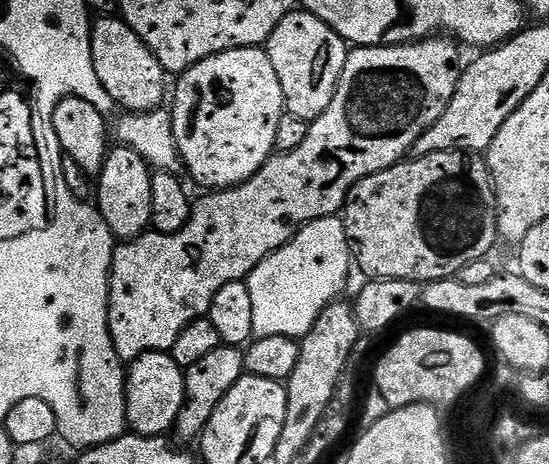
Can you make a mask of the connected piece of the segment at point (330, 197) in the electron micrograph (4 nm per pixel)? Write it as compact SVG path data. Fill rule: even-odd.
M433 36L427 40L410 42L403 46L358 46L348 51L346 68L338 80L338 88L334 92L334 100L330 100L330 108L322 112L315 122L307 127L308 130L301 140L300 146L293 150L288 150L285 154L281 152L273 153L272 157L265 162L264 166L250 180L246 180L241 186L229 186L228 189L219 192L208 192L201 202L197 201L192 207L190 220L178 232L173 234L157 234L155 232L145 232L135 241L128 240L123 244L117 245L113 249L112 272L108 279L108 331L112 337L112 349L120 357L121 363L131 364L144 354L154 354L157 352L171 351L174 340L179 334L188 327L191 322L197 318L205 317L214 300L218 296L218 288L222 288L231 282L243 282L251 274L252 269L266 256L270 256L278 248L287 244L293 236L296 235L297 228L305 226L308 222L331 218L339 215L344 209L344 201L348 198L348 193L366 176L382 172L391 166L397 166L405 161L406 156L411 155L416 148L416 141L425 134L446 112L454 92L460 87L460 75L462 73L462 62L460 66L460 54L455 50L457 47L451 41L443 42L443 37Z

